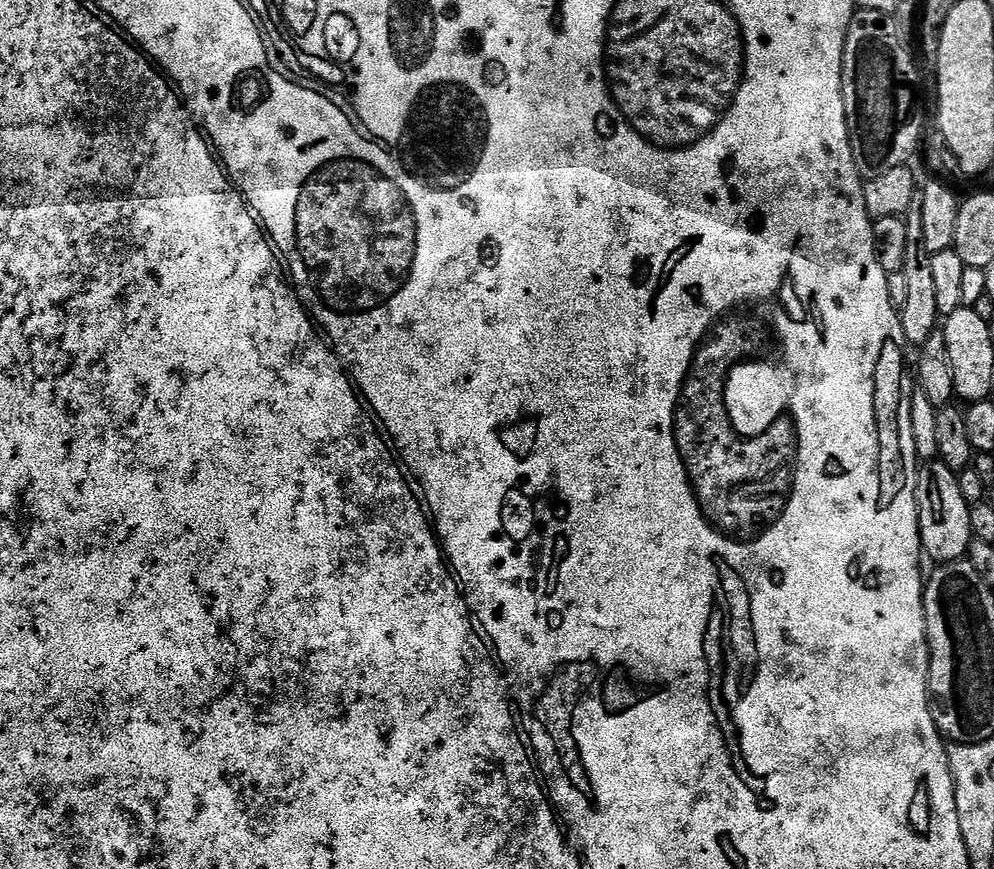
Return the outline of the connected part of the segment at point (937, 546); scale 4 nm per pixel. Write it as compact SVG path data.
M928 462L916 473L916 509L920 523L920 546L925 557L937 565L965 559L973 542L971 507L962 498L957 473L939 462Z

